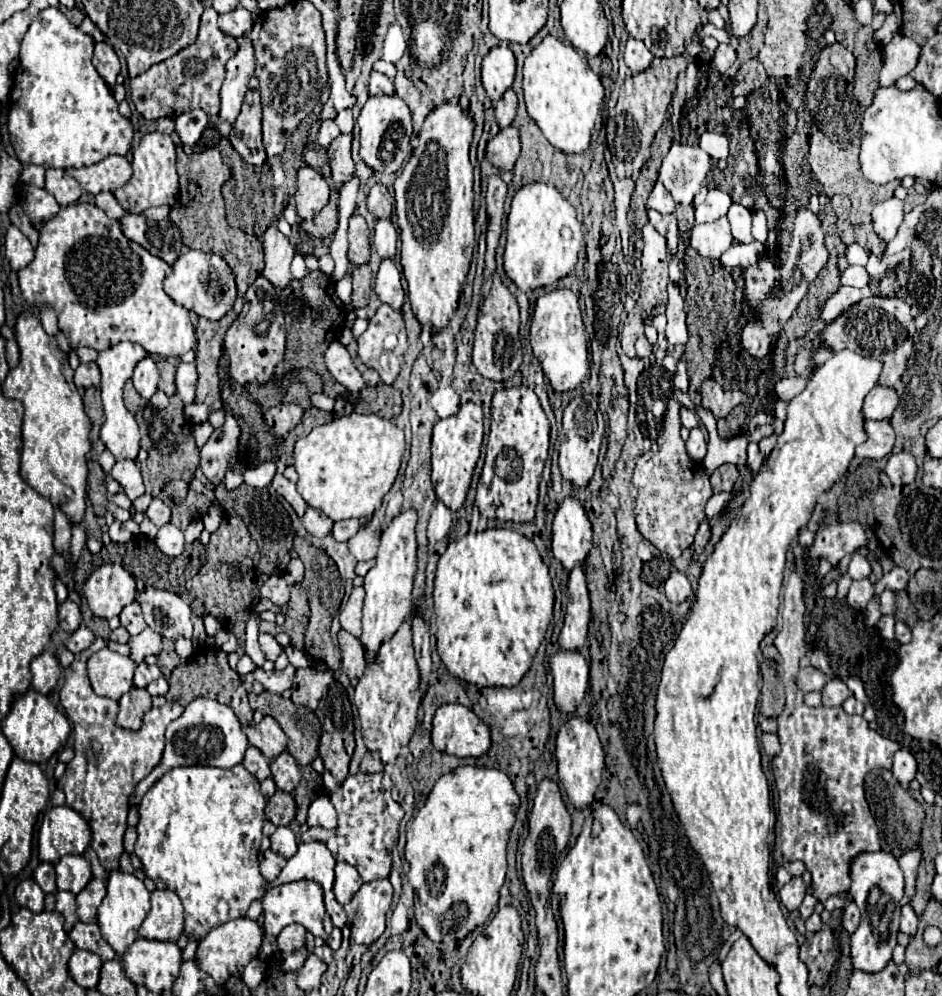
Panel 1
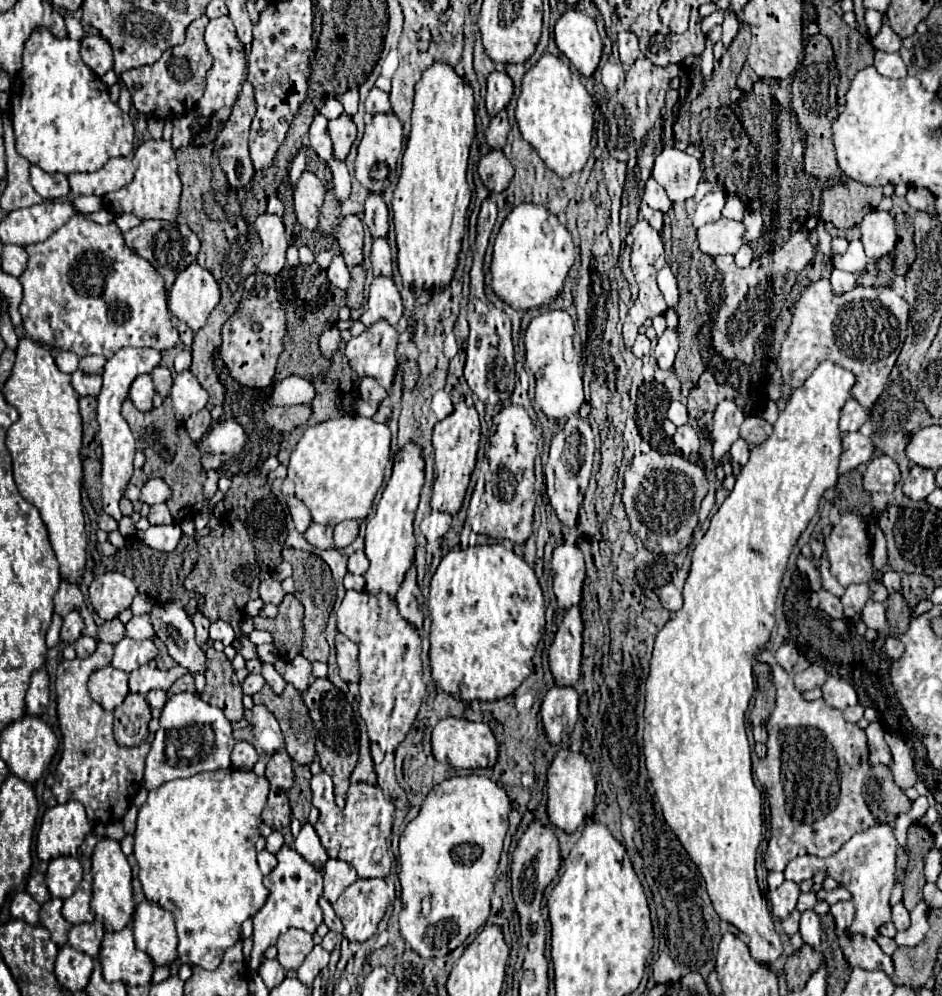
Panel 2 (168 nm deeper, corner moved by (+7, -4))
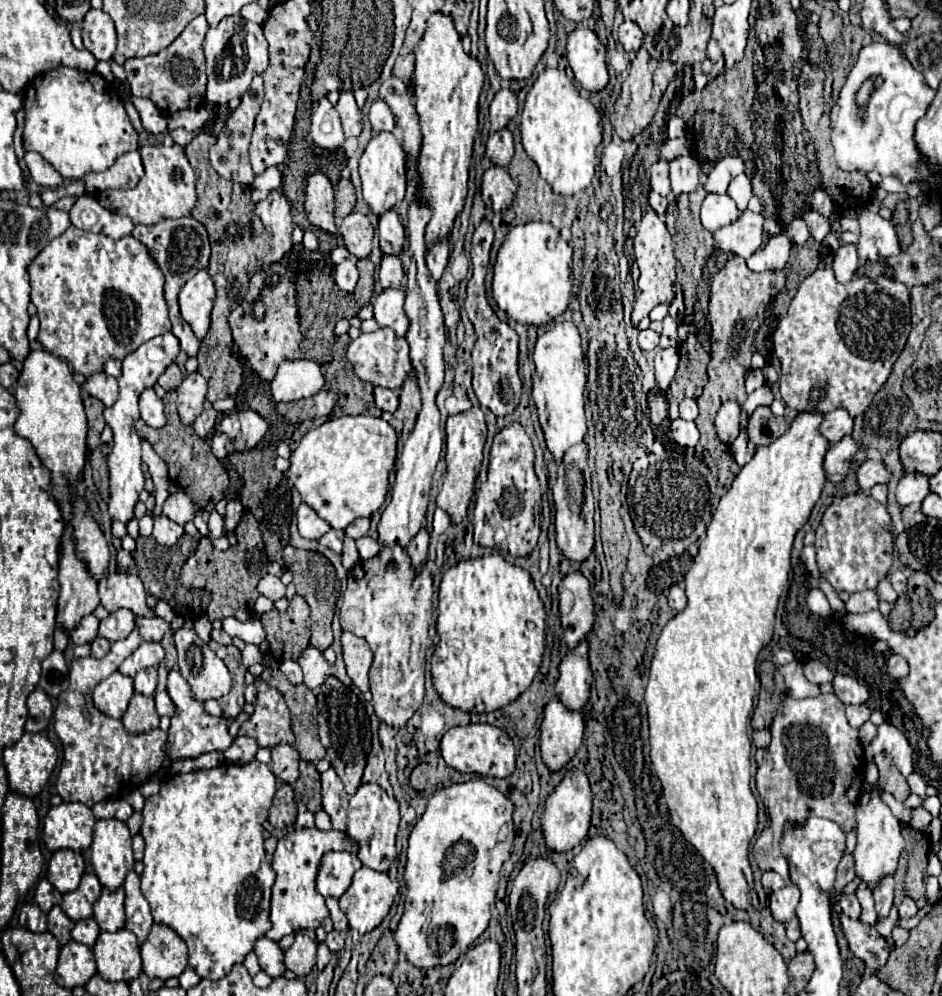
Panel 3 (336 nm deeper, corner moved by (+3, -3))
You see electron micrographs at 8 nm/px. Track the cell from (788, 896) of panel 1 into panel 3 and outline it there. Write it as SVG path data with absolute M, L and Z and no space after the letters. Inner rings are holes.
M786 884L784 888L780 888L770 896L772 916L782 924L790 922L796 916L798 902L800 902L800 890L796 888L796 884Z

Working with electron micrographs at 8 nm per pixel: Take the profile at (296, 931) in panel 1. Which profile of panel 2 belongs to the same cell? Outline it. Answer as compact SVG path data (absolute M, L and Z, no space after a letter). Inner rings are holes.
M288 929L284 935L280 935L276 947L278 947L280 965L284 969L298 969L304 957L312 951L314 941L312 935L302 929Z

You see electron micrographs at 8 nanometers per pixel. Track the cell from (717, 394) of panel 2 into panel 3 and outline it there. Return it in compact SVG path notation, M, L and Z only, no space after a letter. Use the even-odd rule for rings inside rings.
M730 256L726 266L712 278L712 290L710 290L710 324L712 324L712 334L710 334L710 344L712 348L712 358L708 364L708 384L704 388L704 394L698 398L698 408L700 414L694 420L700 433L699 443L710 452L712 460L718 466L718 482L724 488L730 488L734 482L734 474L730 472L732 464L732 454L728 450L728 444L722 444L716 436L714 426L714 416L724 400L738 400L740 404L746 400L745 380L749 372L752 371L751 360L754 350L754 336L758 328L764 324L764 314L766 308L772 304L776 294L784 288L786 284L786 274L788 270L766 270L766 272L752 272L748 270L744 258L740 256Z

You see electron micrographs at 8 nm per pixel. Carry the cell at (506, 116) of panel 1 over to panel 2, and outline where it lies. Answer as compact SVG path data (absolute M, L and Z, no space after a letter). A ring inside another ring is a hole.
M500 111L496 117L492 117L490 127L486 129L486 143L490 145L490 149L504 149L508 131L510 131L510 123L506 111Z

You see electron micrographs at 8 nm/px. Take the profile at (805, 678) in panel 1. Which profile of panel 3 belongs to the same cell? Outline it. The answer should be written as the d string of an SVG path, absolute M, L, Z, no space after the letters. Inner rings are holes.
M812 660L804 666L804 676L812 682L812 684L824 684L824 682L832 682L834 674L820 662L820 660Z

